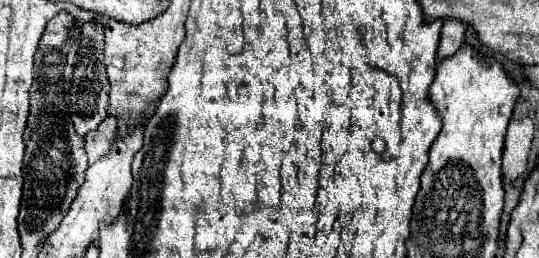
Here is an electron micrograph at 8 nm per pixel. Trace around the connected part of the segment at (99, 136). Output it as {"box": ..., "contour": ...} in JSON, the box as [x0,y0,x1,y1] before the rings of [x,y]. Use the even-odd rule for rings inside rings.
{"box":[86,116,118,164],"contour":[[[108,116],[94,132],[88,132],[86,138],[86,154],[88,162],[92,164],[94,160],[100,160],[106,156],[106,150],[114,146],[114,140],[118,140],[118,120],[116,116]]]}

